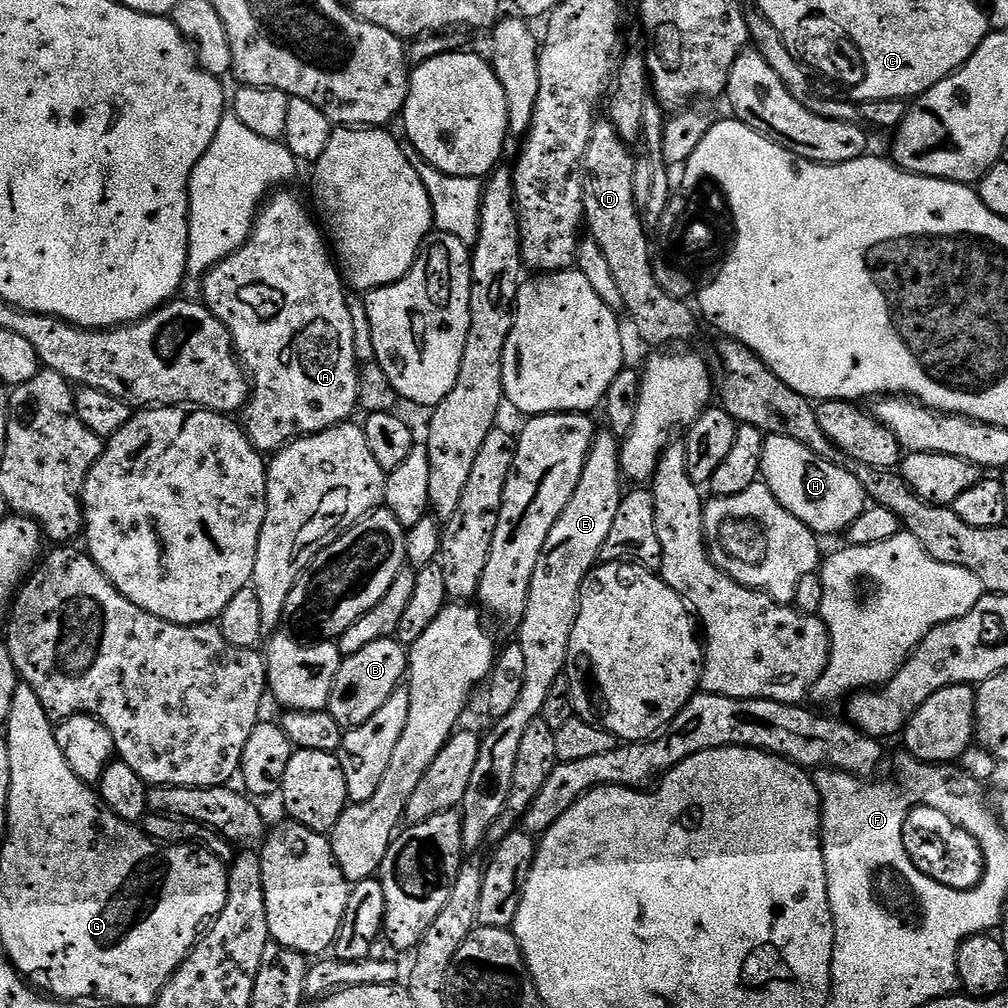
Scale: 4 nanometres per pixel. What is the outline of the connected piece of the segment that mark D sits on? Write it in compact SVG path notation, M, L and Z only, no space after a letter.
M597 119L590 134L590 144L586 146L584 167L582 169L582 183L584 185L584 219L591 239L598 242L606 263L614 273L614 282L618 282L618 294L622 294L623 311L632 315L636 328L644 336L649 336L656 344L672 346L675 340L688 340L696 332L695 311L687 308L685 301L678 296L672 296L659 282L657 269L654 267L654 248L648 245L649 229L645 225L641 205L634 198L634 170L637 157L631 156L629 145L618 138L611 120Z

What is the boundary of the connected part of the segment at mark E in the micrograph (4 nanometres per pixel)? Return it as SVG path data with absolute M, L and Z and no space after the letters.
M609 430L597 431L590 446L590 454L586 458L586 466L582 466L582 478L578 478L578 490L574 490L574 498L566 502L566 510L554 522L554 530L546 538L546 546L542 546L542 554L538 558L538 566L534 566L534 578L530 578L530 594L524 621L518 629L518 643L522 646L522 654L526 657L526 679L522 682L522 692L518 694L518 702L501 720L495 721L488 733L483 733L478 750L478 762L470 777L470 786L466 786L466 798L460 805L460 825L462 826L462 842L465 853L472 854L476 847L488 839L488 831L494 822L504 813L504 807L510 798L510 786L514 782L514 766L518 763L518 749L530 722L540 719L542 706L546 706L546 694L550 694L550 686L559 676L565 675L564 663L570 659L568 647L570 634L574 630L576 610L580 603L580 587L588 573L596 567L600 560L600 551L610 534L610 526L618 515L618 506L622 495L620 480L620 446L621 441Z

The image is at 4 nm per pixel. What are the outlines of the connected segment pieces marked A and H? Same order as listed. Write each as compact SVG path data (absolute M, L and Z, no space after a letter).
M280 190L276 197L273 195L261 207L252 230L252 235L239 248L233 256L227 256L222 262L218 262L204 276L202 281L202 300L232 335L232 347L250 381L250 395L248 403L242 409L242 427L250 438L250 442L262 454L275 454L281 448L297 440L299 436L313 436L315 432L321 432L327 428L333 428L339 424L353 419L352 411L357 411L359 402L360 370L356 364L356 324L352 321L352 312L348 309L346 293L346 281L330 251L329 241L322 231L321 225L310 213L304 209L304 204L296 196L291 196L288 190Z
M768 436L762 450L760 475L778 502L811 532L843 533L866 507L866 497L858 478L814 454L802 442L785 436Z

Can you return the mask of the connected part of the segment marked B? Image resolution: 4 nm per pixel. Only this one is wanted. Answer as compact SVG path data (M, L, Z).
M395 638L370 642L370 646L365 646L358 650L358 654L345 656L341 659L340 669L334 678L334 686L330 690L328 699L328 711L338 722L341 728L357 728L362 726L374 715L390 698L390 694L395 688L401 687L405 683L408 674L408 653L409 649Z

